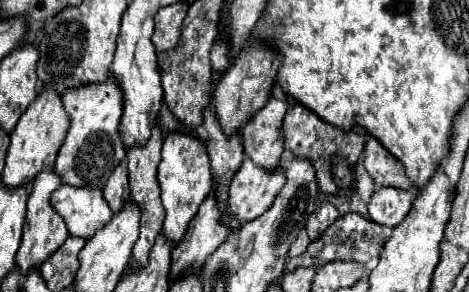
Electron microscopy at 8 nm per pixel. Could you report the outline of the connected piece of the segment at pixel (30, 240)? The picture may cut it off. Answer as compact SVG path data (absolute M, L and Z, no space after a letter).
M47 168L45 172L41 172L41 176L37 176L37 180L33 182L29 200L27 200L27 218L25 218L25 226L23 226L23 238L21 238L21 246L17 252L17 266L21 270L21 274L33 270L33 268L41 268L41 264L67 240L69 232L65 222L61 220L61 216L49 206L49 194L61 184L59 176L53 172L53 168Z

